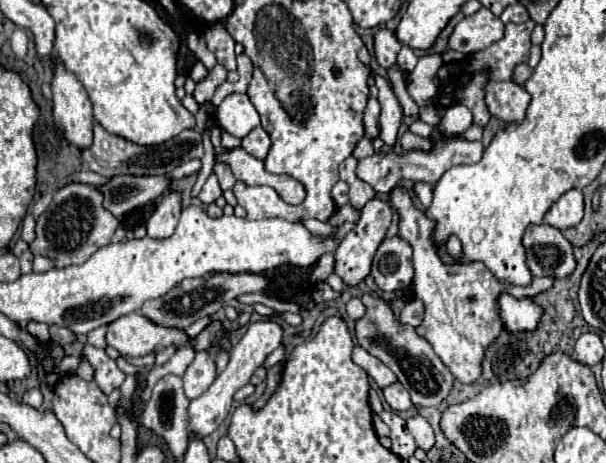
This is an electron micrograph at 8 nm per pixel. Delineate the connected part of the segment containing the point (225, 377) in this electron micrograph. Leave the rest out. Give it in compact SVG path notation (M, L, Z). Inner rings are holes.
M267 318L267 320L259 320L259 322L249 324L245 336L239 340L239 344L233 346L227 368L215 378L215 382L209 386L209 390L205 394L191 400L191 404L189 404L189 434L191 436L203 438L203 436L207 436L207 434L211 434L211 432L215 432L219 428L219 424L227 418L227 414L231 410L233 394L239 388L243 388L245 384L249 384L255 368L259 368L265 362L265 358L275 348L281 346L281 340L283 340L283 328L275 320Z

